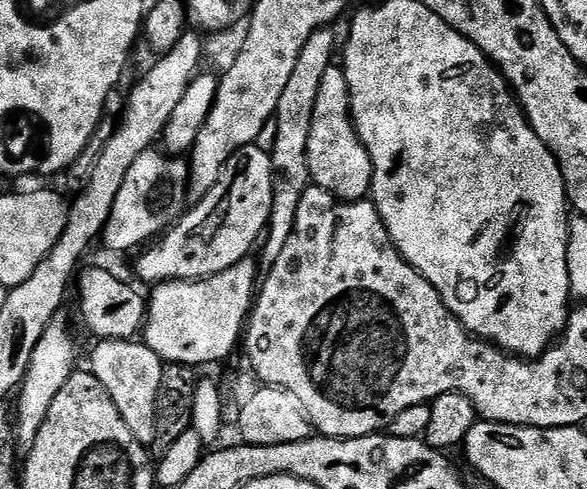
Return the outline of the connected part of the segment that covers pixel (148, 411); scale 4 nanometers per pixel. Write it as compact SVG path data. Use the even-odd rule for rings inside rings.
M102 340L97 343L98 347L90 354L89 373L104 384L108 396L116 404L124 424L144 444L149 444L153 440L153 433L156 432L156 412L157 393L160 392L160 382L164 363L161 358L152 352L141 341L131 340L121 342L112 340L111 342Z

